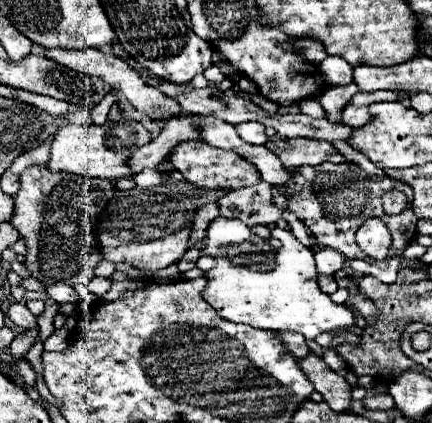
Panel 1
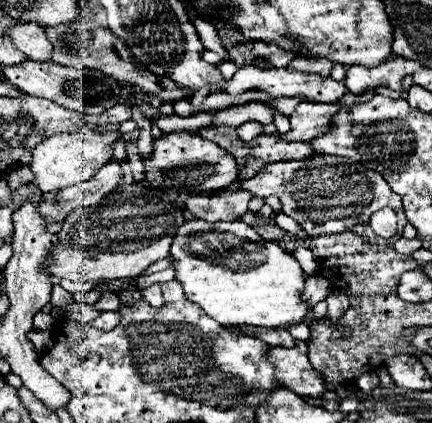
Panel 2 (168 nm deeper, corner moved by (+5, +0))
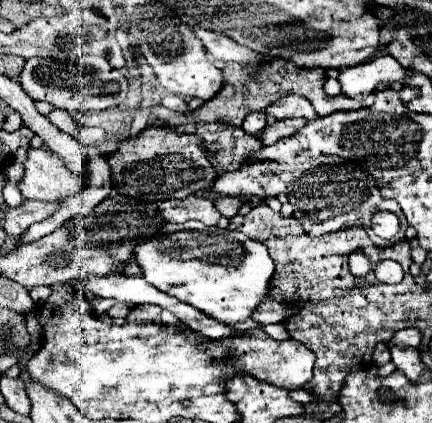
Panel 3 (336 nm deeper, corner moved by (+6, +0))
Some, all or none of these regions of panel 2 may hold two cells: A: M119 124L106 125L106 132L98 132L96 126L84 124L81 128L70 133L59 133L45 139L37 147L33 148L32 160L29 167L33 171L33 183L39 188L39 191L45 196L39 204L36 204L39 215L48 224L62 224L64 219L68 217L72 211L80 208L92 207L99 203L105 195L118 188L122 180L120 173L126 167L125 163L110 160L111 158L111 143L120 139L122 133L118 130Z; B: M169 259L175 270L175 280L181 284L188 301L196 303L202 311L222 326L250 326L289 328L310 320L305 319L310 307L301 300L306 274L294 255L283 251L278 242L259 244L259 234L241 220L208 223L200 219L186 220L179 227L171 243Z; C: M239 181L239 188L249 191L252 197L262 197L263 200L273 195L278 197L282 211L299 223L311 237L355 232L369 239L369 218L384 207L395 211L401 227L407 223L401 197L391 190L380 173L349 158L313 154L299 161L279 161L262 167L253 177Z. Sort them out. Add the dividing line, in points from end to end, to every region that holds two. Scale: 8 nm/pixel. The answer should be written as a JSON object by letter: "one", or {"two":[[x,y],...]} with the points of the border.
{"A":{"two":[[109,159],[88,180],[65,186],[45,196]]},"B":"one","C":"one"}

